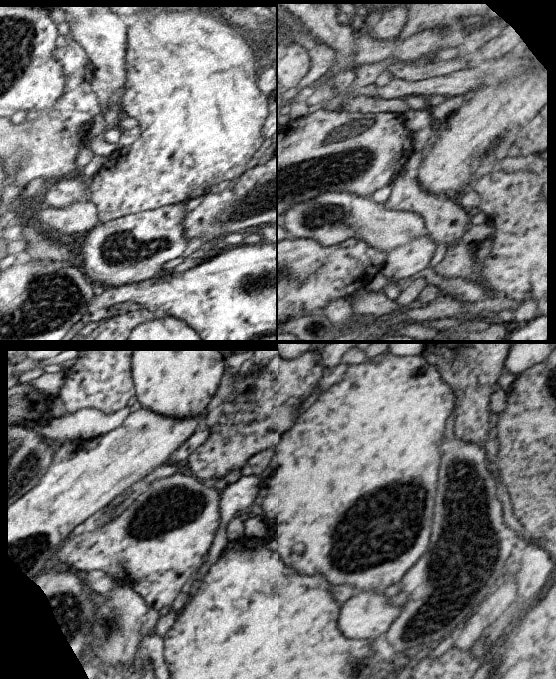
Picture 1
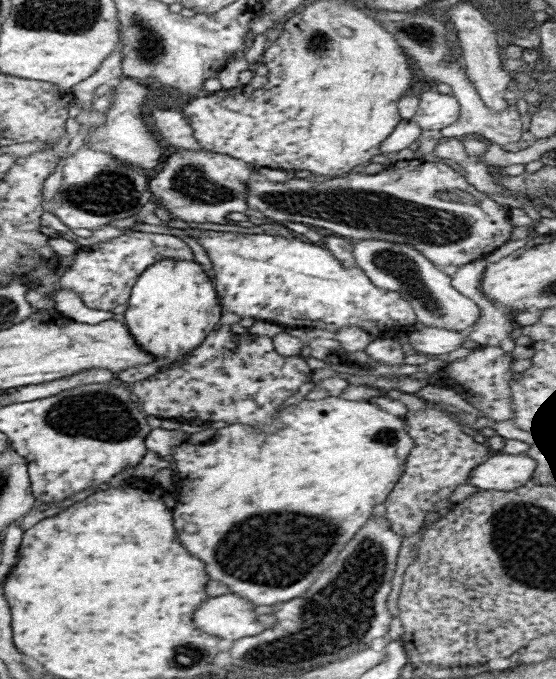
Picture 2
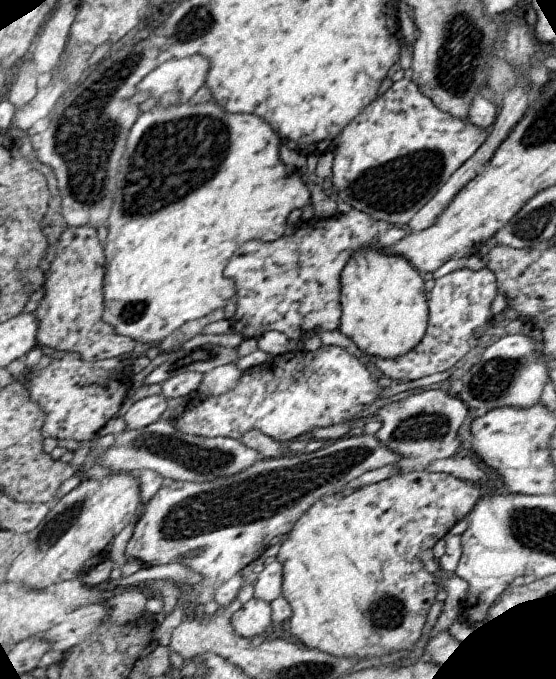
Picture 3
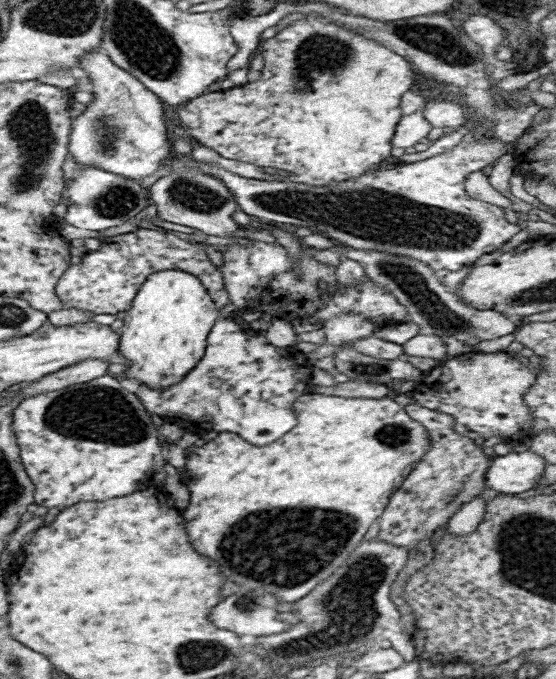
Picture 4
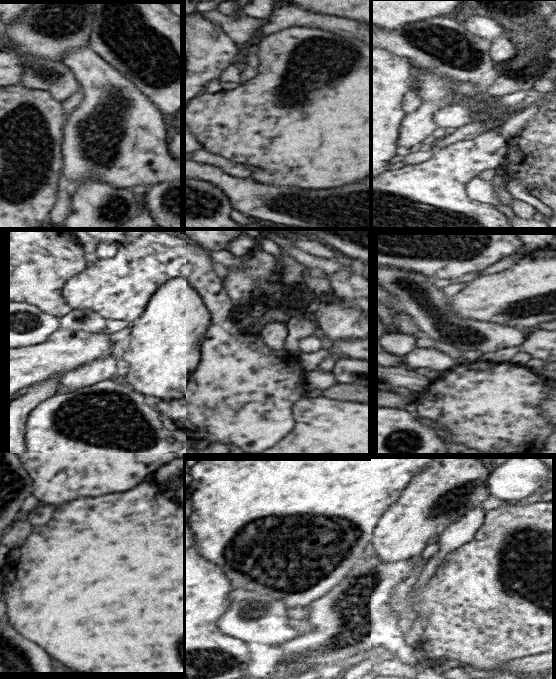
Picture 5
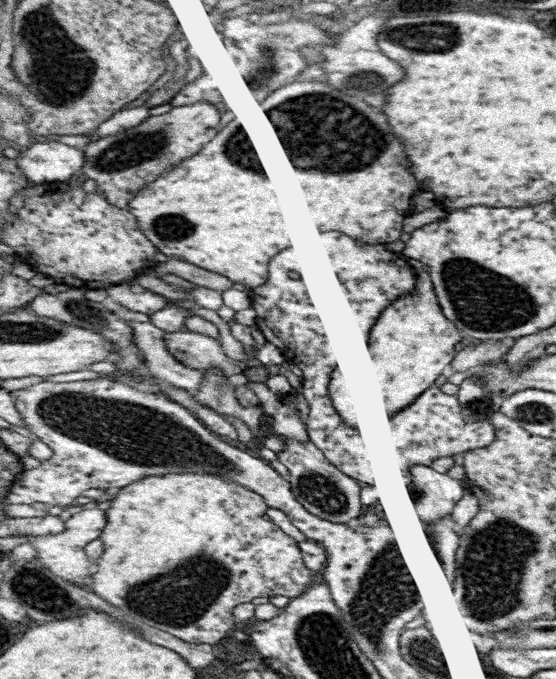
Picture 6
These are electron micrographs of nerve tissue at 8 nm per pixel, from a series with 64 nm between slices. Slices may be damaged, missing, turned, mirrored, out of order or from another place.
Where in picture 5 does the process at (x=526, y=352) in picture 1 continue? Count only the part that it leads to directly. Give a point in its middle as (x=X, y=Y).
(x=523, y=474)

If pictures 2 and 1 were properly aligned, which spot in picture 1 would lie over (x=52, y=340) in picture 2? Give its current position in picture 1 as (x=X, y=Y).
(x=91, y=465)

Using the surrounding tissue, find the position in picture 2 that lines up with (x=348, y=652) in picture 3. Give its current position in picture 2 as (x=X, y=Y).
(x=373, y=34)

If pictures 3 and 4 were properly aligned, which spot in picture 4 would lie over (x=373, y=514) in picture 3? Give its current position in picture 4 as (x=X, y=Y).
(x=283, y=141)

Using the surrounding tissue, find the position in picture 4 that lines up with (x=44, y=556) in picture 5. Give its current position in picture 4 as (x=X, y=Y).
(x=47, y=563)

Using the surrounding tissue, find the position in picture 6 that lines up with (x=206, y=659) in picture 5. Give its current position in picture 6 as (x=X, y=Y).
(x=432, y=42)

